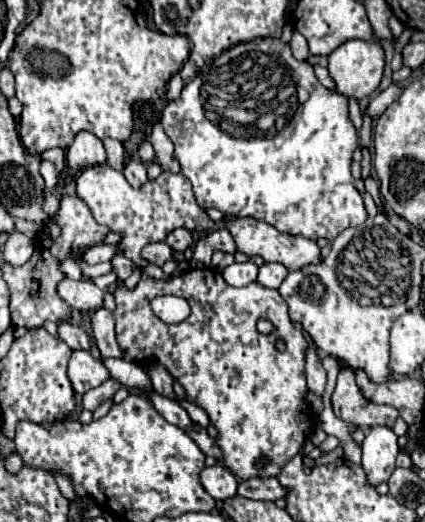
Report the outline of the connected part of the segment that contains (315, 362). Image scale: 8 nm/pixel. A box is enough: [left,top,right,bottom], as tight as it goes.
[305,346,327,394]

